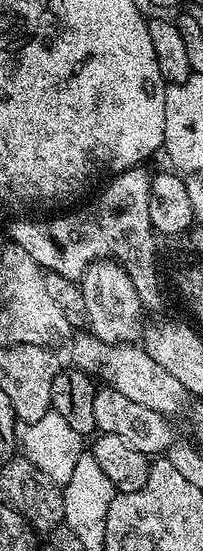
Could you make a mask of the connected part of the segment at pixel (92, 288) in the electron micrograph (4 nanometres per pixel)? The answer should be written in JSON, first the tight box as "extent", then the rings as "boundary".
{"extent":[80,261,144,343],"boundary":[[[91,261],[80,280],[89,330],[105,343],[134,343],[143,334],[144,308],[126,270],[116,261]]]}

